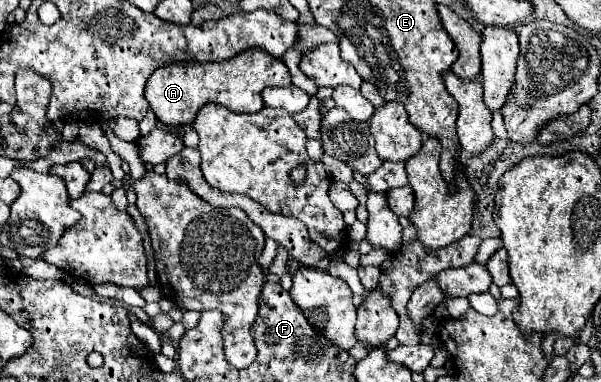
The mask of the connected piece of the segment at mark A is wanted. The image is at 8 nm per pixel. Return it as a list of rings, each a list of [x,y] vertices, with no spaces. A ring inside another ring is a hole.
[[[247,50],[235,58],[225,62],[175,62],[171,66],[157,68],[145,88],[145,98],[155,112],[157,120],[167,126],[183,126],[193,124],[201,106],[215,102],[221,106],[229,106],[233,112],[259,112],[265,104],[261,98],[263,88],[267,86],[289,86],[291,74],[287,66],[269,56],[263,50]]]

